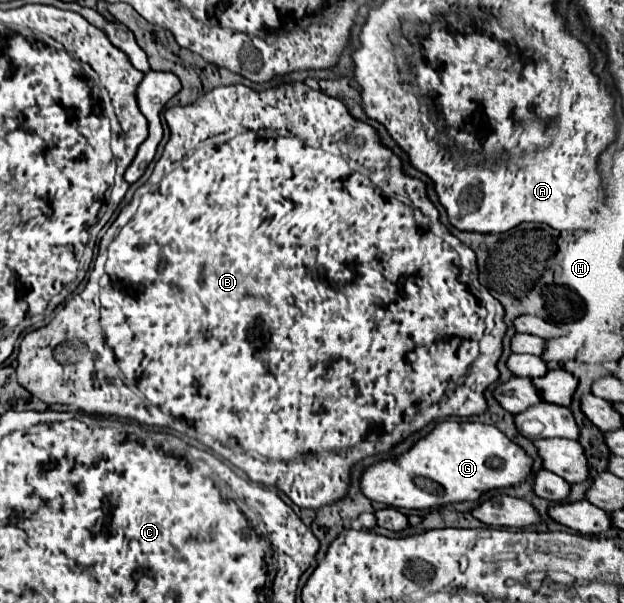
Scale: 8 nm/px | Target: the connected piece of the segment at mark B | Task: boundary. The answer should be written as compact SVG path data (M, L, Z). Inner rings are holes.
M297 82L297 84L283 84L283 86L277 86L277 88L271 88L271 90L263 90L263 92L257 92L257 90L251 90L251 88L247 88L247 86L243 86L243 84L235 84L235 86L221 86L221 88L215 88L215 90L211 90L211 92L209 92L209 94L205 94L205 96L203 96L203 98L201 98L201 100L199 100L199 102L193 102L193 104L189 104L189 106L175 106L175 108L169 108L169 110L167 110L167 112L165 112L165 120L167 120L167 124L169 124L169 130L171 130L171 138L169 138L169 142L167 142L167 146L165 146L165 150L163 150L163 154L161 154L161 158L159 158L159 160L157 160L157 162L155 162L155 168L153 168L153 174L151 174L151 178L149 178L149 180L147 180L147 182L145 182L145 184L143 184L143 186L141 186L141 188L139 188L139 190L137 190L137 192L135 192L135 193L134 193L134 195L133 195L133 198L132 198L132 200L131 200L131 202L130 202L130 203L129 203L129 204L128 204L128 205L126 205L126 206L125 206L125 207L124 207L124 208L123 208L123 209L121 209L121 211L120 211L120 212L119 212L119 214L118 214L118 217L117 217L117 218L116 218L116 219L115 219L115 221L114 221L114 222L113 222L113 224L112 224L112 225L111 225L111 226L110 226L110 227L109 227L109 229L108 229L108 230L107 230L107 232L106 232L106 234L104 234L104 236L103 236L103 237L102 237L102 238L101 238L101 240L100 240L100 242L99 242L99 252L98 252L98 255L97 255L97 257L96 257L96 260L95 260L95 263L94 263L94 267L93 267L93 269L92 269L92 270L91 270L91 272L90 272L90 274L89 274L89 282L88 282L88 283L87 283L87 285L86 285L86 286L85 286L85 290L83 290L83 292L81 292L81 294L77 294L77 296L73 296L73 298L71 298L71 300L69 300L69 302L67 302L67 304L65 304L65 306L63 306L63 310L59 310L59 312L57 312L57 316L55 316L55 318L53 318L53 320L51 320L51 322L49 322L49 324L47 324L47 326L43 326L43 328L37 328L37 330L31 330L31 332L27 332L27 334L25 334L25 338L23 338L23 340L21 340L21 346L19 346L19 356L17 356L17 362L19 362L19 364L17 364L17 380L19 380L19 384L21 384L21 386L23 386L23 388L25 388L25 390L29 390L29 392L31 392L31 394L33 394L33 396L35 396L35 398L39 398L39 400L43 400L43 402L45 402L45 404L47 404L47 406L53 406L53 404L59 404L59 406L71 406L71 408L75 408L75 410L83 410L83 412L87 412L87 414L97 414L97 416L117 416L117 418L125 418L125 420L137 420L137 422L139 422L139 424L145 424L145 426L159 426L159 428L171 428L171 430L177 430L177 432L181 432L181 434L187 434L187 436L189 436L189 438L195 438L195 440L199 440L199 442L201 442L201 444L205 444L205 446L207 446L207 448L211 448L211 450L213 450L213 452L217 452L217 454L219 454L219 456L223 456L223 458L225 458L225 460L229 460L229 462L231 462L231 464L233 464L233 466L237 466L237 468L241 468L241 470L243 470L243 472L245 472L245 474L247 474L247 476L249 476L249 478L251 478L251 480L253 480L253 482L259 482L259 484L265 484L265 486L275 486L275 488L277 488L277 490L281 490L281 492L283 492L283 494L285 494L285 496L289 496L289 498L291 498L291 500L293 500L293 502L295 502L295 504L297 504L297 506L299 506L299 508L311 508L311 510L319 510L319 508L321 508L321 506L329 506L329 504L335 504L335 502L339 502L339 500L343 500L343 498L345 498L345 496L347 496L347 492L349 492L349 484L351 484L351 470L353 470L353 468L355 468L355 464L359 464L359 462L361 462L361 460L363 460L363 458L367 458L367 456L375 456L375 454L383 454L383 452L389 452L389 450L391 450L391 448L395 448L395 446L397 446L397 444L399 444L399 442L401 442L401 440L403 440L403 434L401 434L401 436L391 436L391 434L393 434L393 430L395 430L395 428L399 428L399 426L415 426L415 432L419 432L419 430L421 430L421 428L423 428L423 426L427 426L427 424L429 424L429 422L433 422L433 420L441 420L441 418L445 418L445 416L473 416L473 414L485 414L485 412L487 412L487 410L489 410L489 404L487 404L487 400L485 400L485 394L483 394L483 392L485 392L485 390L487 390L487 386L491 386L491 384L493 384L493 382L495 382L495 380L499 380L499 370L497 370L497 362L499 362L499 358L501 358L501 355L502 355L502 350L503 350L503 343L502 343L502 342L503 342L503 336L505 336L505 332L507 332L507 326L505 326L505 322L503 322L503 316L505 316L505 311L504 311L504 308L503 308L503 306L501 306L501 302L499 302L499 300L495 300L495 298L493 298L493 296L491 296L491 294L489 294L489 290L485 290L485 288L479 288L479 286L475 286L475 288L477 288L477 290L479 290L479 292L481 292L481 298L483 298L483 300L485 300L485 306L487 306L487 310L485 310L485 306L481 306L481 302L479 302L479 300L477 300L477 298L475 298L475 296L473 296L473 294L471 294L471 290L469 290L469 270L465 270L465 282L463 282L463 278L461 278L461 266L459 266L459 256L457 256L457 252L455 252L455 250L453 250L453 248L451 248L451 246L455 246L455 248L469 248L469 246L465 246L465 244L463 244L463 242L461 242L461 240L459 240L459 238L455 238L455 236L453 236L453 234L451 234L451 232L449 232L449 230L447 230L447 226L443 226L443 224L441 224L441 222L427 222L427 220L425 220L425 218L427 218L427 216L439 216L439 214L437 214L437 210L435 210L435 208L433 208L433 206L431 206L431 204L429 204L429 198L427 198L427 190L425 190L425 184L423 184L423 182L421 182L421 180L417 180L417 178L411 178L411 176L407 176L407 174L403 174L403 168L401 168L401 158L399 158L399 156L395 156L395 154L393 154L393 152L391 152L391 150L389 150L389 148L387 148L387 146L383 146L383 142L381 142L381 138L379 138L379 132L377 132L377 130L375 130L375 128L373 128L373 126L371 126L371 124L367 124L367 122L361 122L361 120L355 120L355 118L353 118L353 116L351 116L351 114L349 114L349 110L347 110L347 106L345 106L345 104L343 104L343 102L341 102L341 100L337 100L337 98L331 98L331 96L327 96L327 94L325 94L325 92L315 92L315 90L311 90L311 88L309 88L309 86L307 86L307 84L299 84L299 82ZM321 144L323 144L323 146L335 146L335 150L343 150L343 154L347 154L347 158L343 158L343 156L341 156L341 154L335 154L335 152L329 152L329 150L325 150L325 148L321 148ZM375 172L381 172L381 174L379 174L379 180L381 180L381 182L383 182L383 190L385 190L385 192L387 192L387 194L395 194L395 196L387 196L387 194L385 194L385 192L383 192L383 190L381 190L381 188L379 188L379 186L377 186L377 184L373 184L373 180L371 180L371 178L373 178L373 176L375 176ZM435 404L437 404L437 406L439 406L439 410L441 410L441 412L439 412L439 414L437 414L437 416L425 416L425 418L423 418L423 416L421 416L421 412L423 412L423 410L427 410L427 408L431 408L431 406L435 406Z

